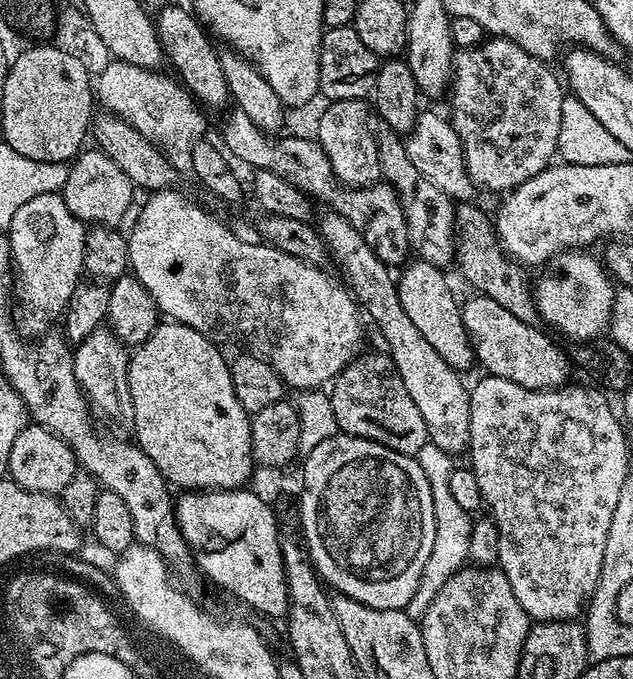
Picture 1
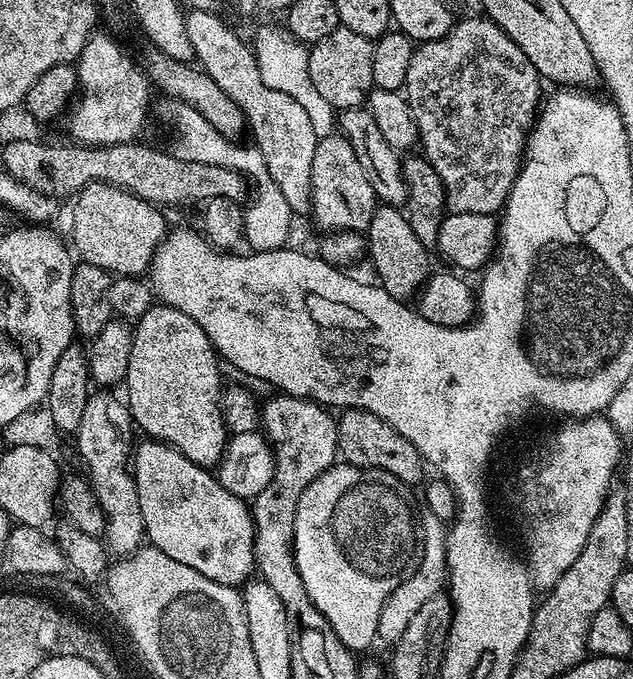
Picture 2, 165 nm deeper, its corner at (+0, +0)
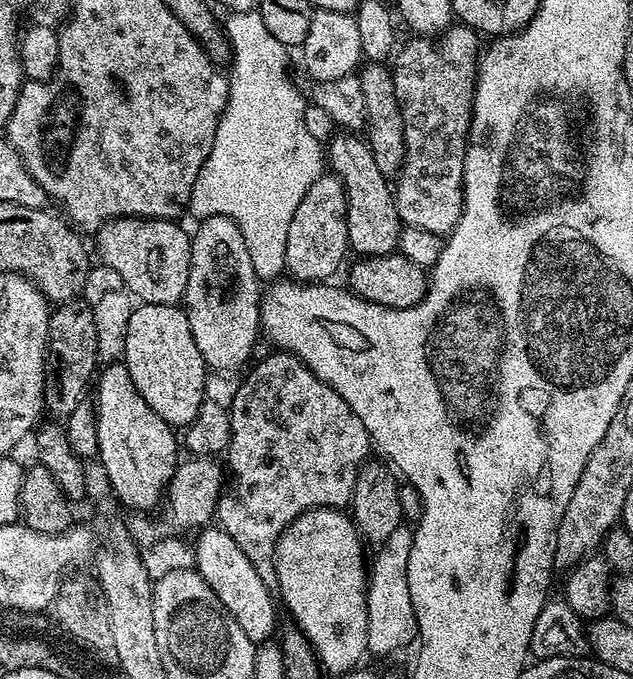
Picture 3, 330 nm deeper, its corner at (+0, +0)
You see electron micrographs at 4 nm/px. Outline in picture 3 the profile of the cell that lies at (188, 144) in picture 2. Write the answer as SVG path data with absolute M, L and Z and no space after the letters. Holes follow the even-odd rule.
M259 11L232 12L229 17L228 21L226 19L223 21L222 27L224 35L228 37L229 49L234 50L234 60L236 56L236 73L231 73L228 82L228 101L224 107L224 113L220 116L218 130L214 134L214 146L194 182L194 190L186 212L189 217L196 216L197 221L205 220L211 216L230 218L238 226L238 230L242 230L242 238L246 238L246 246L251 252L259 253L259 248L264 252L272 252L275 248L277 251L278 246L282 246L286 242L286 234L290 234L290 218L294 218L294 210L298 210L298 202L302 202L302 198L306 198L306 190L310 190L310 186L325 171L326 152L322 147L322 141L314 138L314 134L310 134L310 130L306 130L306 118L304 117L306 96L305 93L303 96L296 89L295 82L288 77L289 49L285 48L282 42L278 42L278 38L274 38L274 34L270 34L270 30L266 30L266 25L262 22Z

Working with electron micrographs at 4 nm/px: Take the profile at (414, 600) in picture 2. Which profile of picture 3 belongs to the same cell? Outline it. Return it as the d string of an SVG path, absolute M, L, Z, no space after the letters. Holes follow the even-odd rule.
M400 523L398 530L390 534L386 542L376 549L376 557L371 557L368 573L368 597L366 598L366 646L371 655L388 656L418 636L414 602L410 602L410 582L408 563L413 529L407 523Z

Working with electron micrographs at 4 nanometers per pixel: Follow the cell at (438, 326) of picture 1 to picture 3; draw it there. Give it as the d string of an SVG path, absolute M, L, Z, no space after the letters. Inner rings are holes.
M356 134L333 135L326 144L326 160L340 177L348 203L348 247L361 257L390 256L397 251L402 225L396 209L396 197L389 177L378 170L374 154Z

